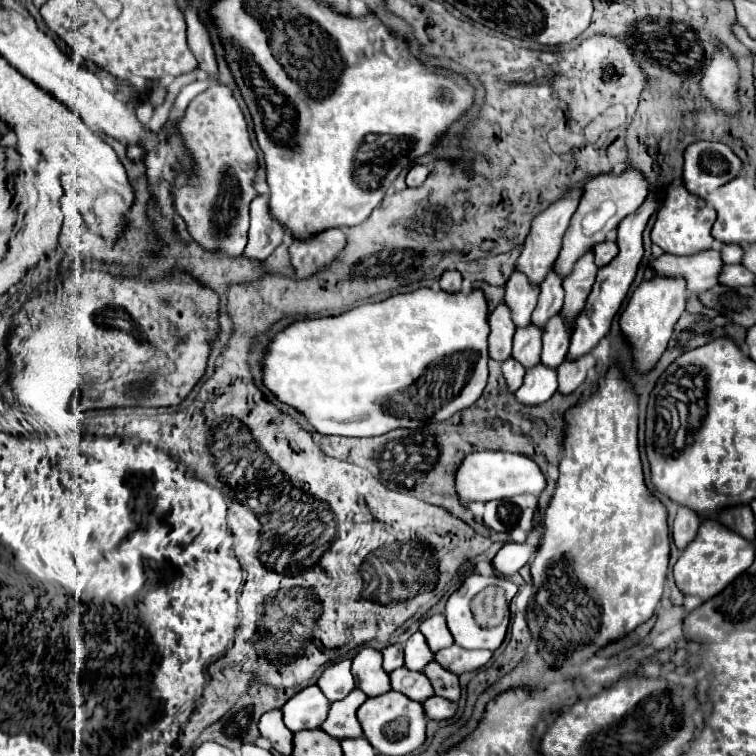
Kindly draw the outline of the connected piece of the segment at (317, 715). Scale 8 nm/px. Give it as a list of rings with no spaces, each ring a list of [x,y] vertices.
[[[309,685],[291,697],[281,711],[285,725],[295,733],[301,729],[317,729],[327,719],[329,705],[323,691],[317,685]]]

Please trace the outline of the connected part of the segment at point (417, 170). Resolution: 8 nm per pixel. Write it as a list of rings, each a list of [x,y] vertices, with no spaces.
[[[415,165],[409,173],[407,173],[407,187],[419,187],[425,179],[427,179],[427,167],[423,165]]]

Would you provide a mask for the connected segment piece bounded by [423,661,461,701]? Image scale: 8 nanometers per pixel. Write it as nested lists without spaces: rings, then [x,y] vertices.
[[[431,661],[427,669],[423,669],[423,673],[427,675],[427,679],[431,679],[431,685],[435,689],[435,695],[445,697],[449,701],[457,701],[461,695],[459,689],[459,679],[457,675],[453,675],[451,671],[443,669],[437,661]]]

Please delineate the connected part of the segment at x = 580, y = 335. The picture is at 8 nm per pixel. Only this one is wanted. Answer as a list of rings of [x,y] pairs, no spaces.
[[[651,195],[649,199],[645,199],[645,203],[635,213],[627,215],[621,221],[621,225],[617,227],[617,247],[619,247],[619,253],[617,253],[617,257],[611,263],[607,263],[607,267],[597,271],[595,285],[593,285],[591,295],[587,299],[587,307],[577,317],[575,331],[571,335],[571,345],[569,345],[569,351],[567,351],[567,359],[579,359],[579,355],[587,355],[599,343],[599,339],[607,335],[613,317],[619,311],[619,307],[621,307],[621,303],[623,303],[623,299],[625,299],[625,295],[629,291],[629,285],[635,279],[637,265],[639,265],[639,261],[643,257],[643,239],[641,239],[641,235],[643,235],[643,229],[645,229],[649,217],[655,213],[655,209],[657,209],[657,201]]]

